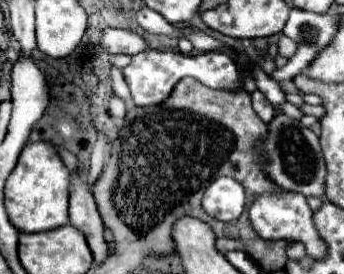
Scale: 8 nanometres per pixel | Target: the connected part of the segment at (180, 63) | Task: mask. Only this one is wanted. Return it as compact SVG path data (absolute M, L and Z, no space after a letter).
M147 50L143 54L131 56L131 64L123 68L125 80L131 88L135 106L159 106L159 102L171 96L171 90L185 76L197 78L207 88L233 88L237 84L237 66L223 52L205 52L199 56L185 56L175 50Z

